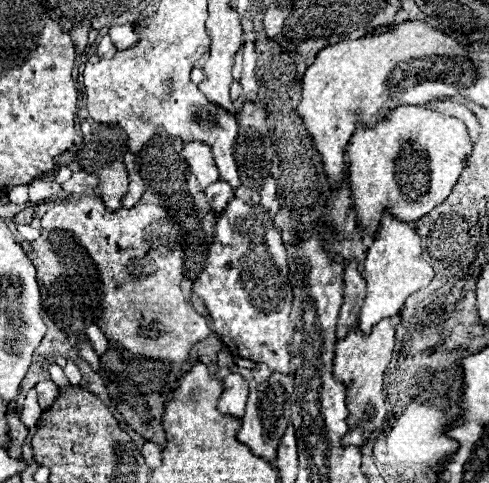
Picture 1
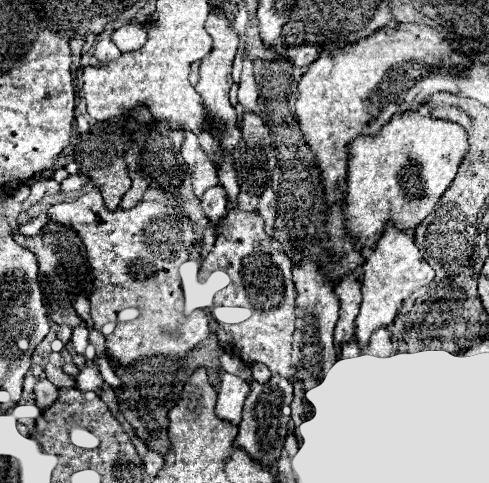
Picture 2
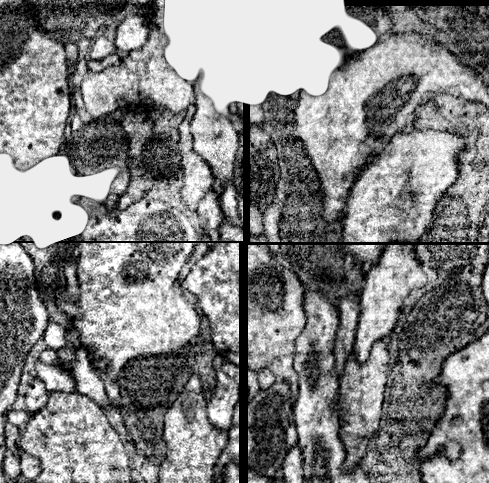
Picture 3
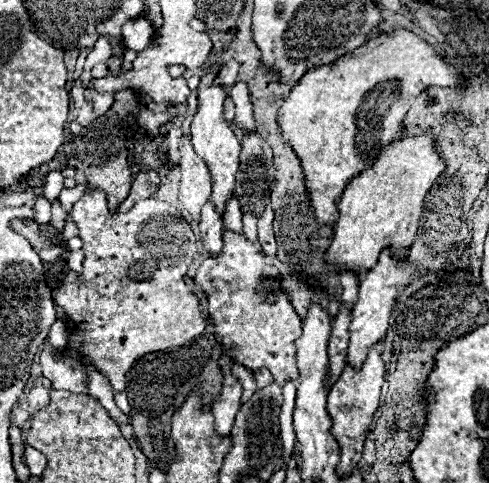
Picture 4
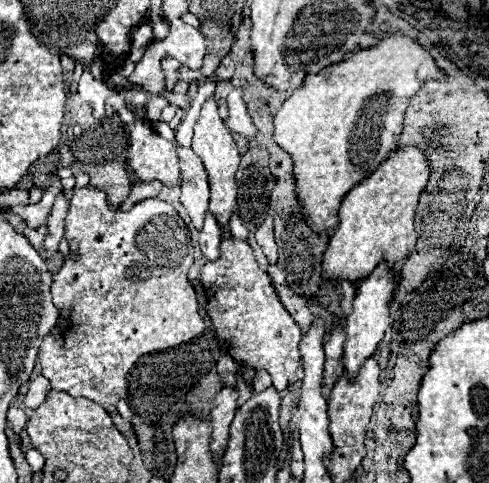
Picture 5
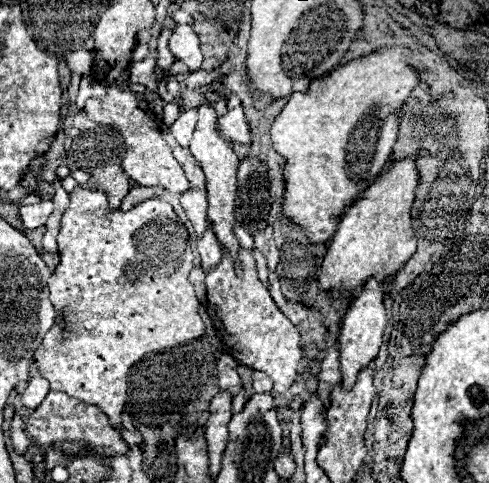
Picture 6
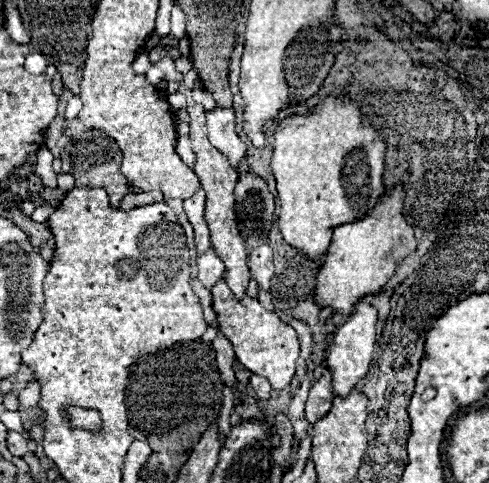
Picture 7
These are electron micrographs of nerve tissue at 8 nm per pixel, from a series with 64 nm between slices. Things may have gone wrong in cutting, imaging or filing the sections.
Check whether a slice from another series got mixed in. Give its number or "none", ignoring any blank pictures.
none

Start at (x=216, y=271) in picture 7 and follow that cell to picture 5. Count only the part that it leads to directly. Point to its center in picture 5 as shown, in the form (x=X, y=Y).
(x=210, y=238)

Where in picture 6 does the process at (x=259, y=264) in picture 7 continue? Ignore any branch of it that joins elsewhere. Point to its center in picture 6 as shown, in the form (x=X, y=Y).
(x=264, y=243)

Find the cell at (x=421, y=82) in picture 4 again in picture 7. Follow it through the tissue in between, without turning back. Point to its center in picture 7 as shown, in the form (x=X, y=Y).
(x=329, y=170)

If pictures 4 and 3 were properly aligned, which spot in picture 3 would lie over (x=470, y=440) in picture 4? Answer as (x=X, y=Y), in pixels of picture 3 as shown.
(x=473, y=443)

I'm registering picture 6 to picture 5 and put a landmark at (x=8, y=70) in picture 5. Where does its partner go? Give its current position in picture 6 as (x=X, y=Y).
(x=8, y=70)

